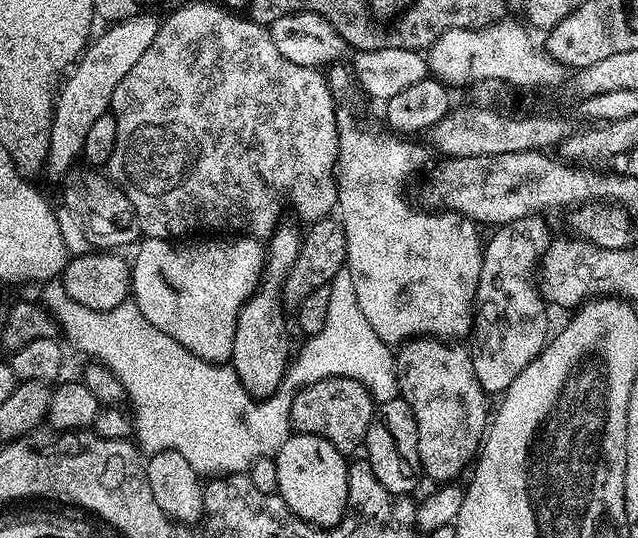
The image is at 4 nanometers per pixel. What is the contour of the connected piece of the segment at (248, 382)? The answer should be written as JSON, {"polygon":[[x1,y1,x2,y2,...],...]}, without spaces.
{"polygon":[[282,223,268,237,263,279,258,284,256,292,250,296,249,301,241,307,233,339,231,367,237,373,237,377,241,379,241,385,254,398,273,395,281,387,281,382,285,379,286,371,291,363,289,340,285,337,285,315,287,312,279,301,281,287,299,254,303,236,300,231,296,232,291,225,284,224]]}

